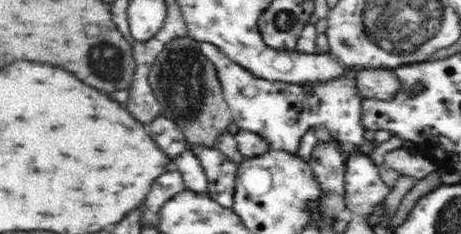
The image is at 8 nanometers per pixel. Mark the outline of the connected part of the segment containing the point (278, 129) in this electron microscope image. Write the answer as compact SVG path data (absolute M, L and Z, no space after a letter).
M202 42L200 46L201 52L217 68L223 94L232 114L232 123L240 130L259 135L267 142L271 152L299 158L304 135L319 127L325 127L331 137L340 143L350 143L355 148L366 144L362 102L356 97L353 78L343 78L314 88L259 80L233 63L216 45Z

